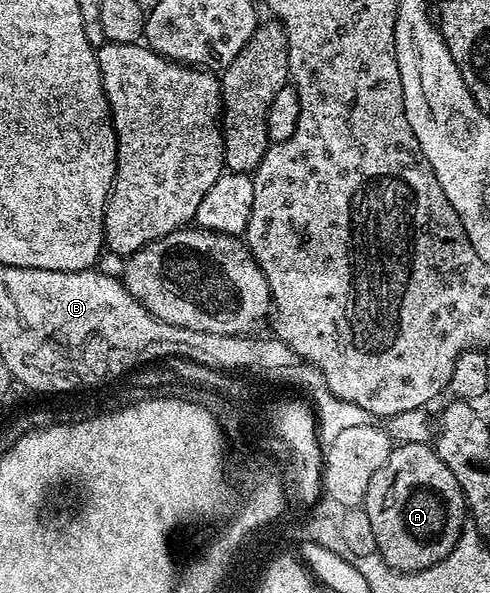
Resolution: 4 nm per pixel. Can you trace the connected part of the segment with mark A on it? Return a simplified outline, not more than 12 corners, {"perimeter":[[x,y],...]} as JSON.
{"perimeter":[[395,445],[368,480],[376,553],[415,574],[468,511],[433,445]]}

